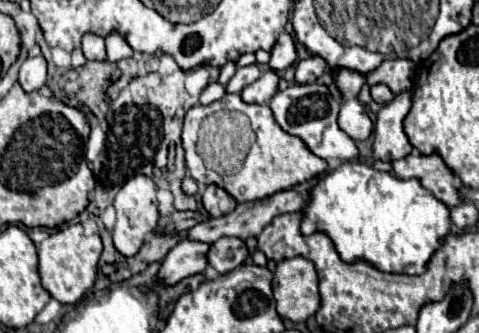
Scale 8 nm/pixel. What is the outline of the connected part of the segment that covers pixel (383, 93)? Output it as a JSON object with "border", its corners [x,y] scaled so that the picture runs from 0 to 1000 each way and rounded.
{"border":[[[785,252],[785,258],[772,264],[772,276],[777,276],[781,306],[789,306],[789,312],[806,312],[806,306],[818,300],[818,288],[823,288],[806,252]]]}

